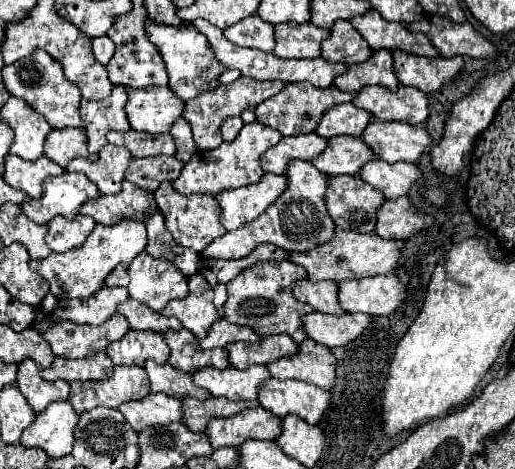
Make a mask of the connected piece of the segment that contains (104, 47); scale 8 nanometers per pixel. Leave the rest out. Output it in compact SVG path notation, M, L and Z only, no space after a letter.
M107 35L93 39L93 55L95 55L95 59L97 59L99 63L107 65L109 59L113 57L113 49L115 49L115 47L113 47L113 41L111 41Z

